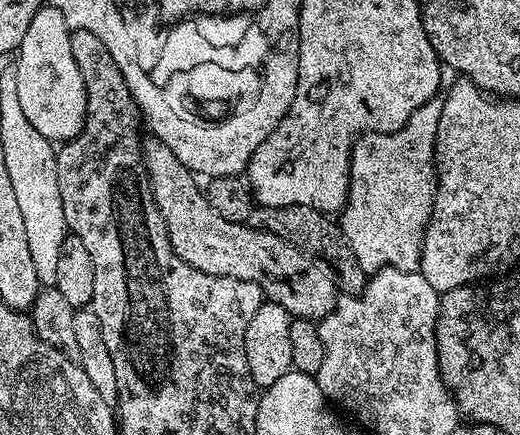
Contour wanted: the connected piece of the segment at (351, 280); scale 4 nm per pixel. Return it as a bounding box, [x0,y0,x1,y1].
[248,206,367,294]

